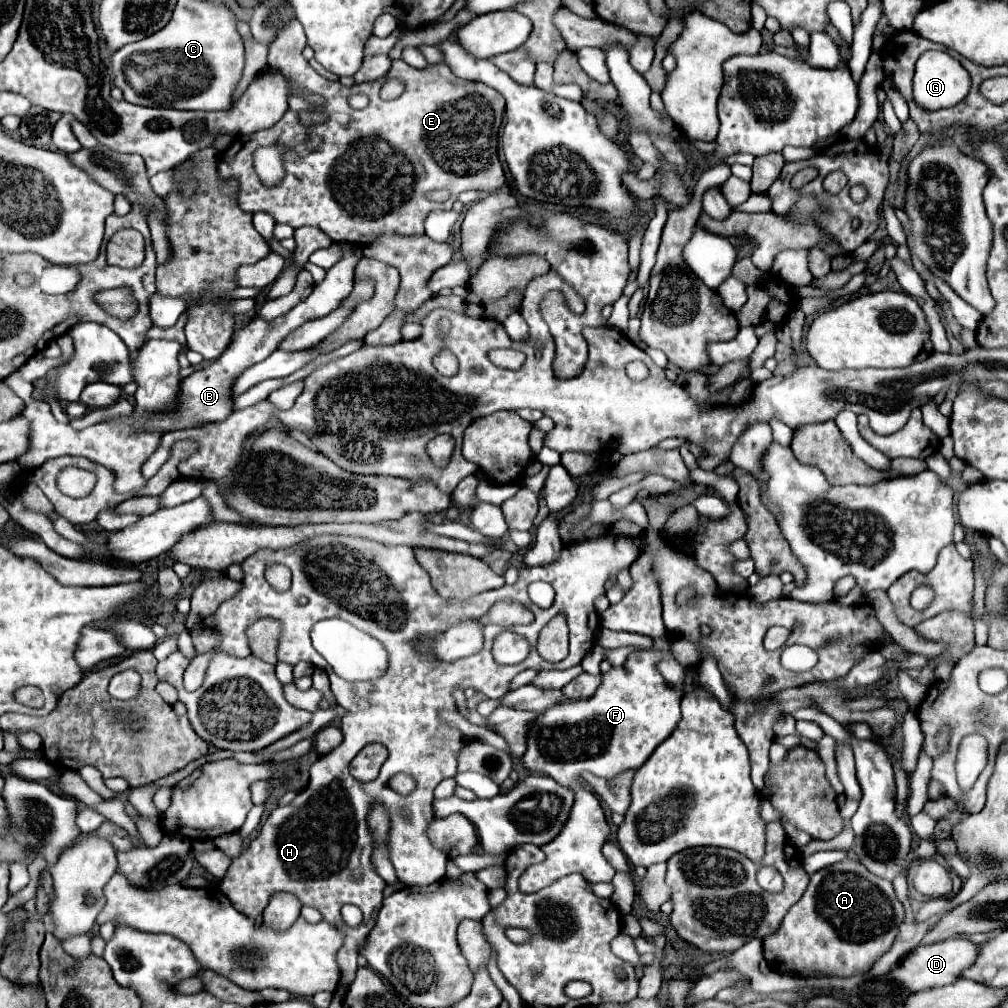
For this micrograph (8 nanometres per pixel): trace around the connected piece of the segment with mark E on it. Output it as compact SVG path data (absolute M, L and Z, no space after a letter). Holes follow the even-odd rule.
M291 18L269 44L269 66L277 68L291 84L289 110L271 128L253 132L249 136L235 136L229 150L225 150L219 158L219 176L225 180L239 180L241 210L249 214L267 212L273 216L275 224L289 224L293 228L315 226L323 230L333 242L369 246L371 242L375 242L375 238L379 238L379 234L419 236L423 234L423 222L427 214L433 210L449 210L461 192L495 192L505 184L505 174L497 156L497 132L505 110L505 98L497 90L485 86L483 82L479 84L455 78L455 74L451 74L445 64L433 64L417 70L403 60L393 60L393 66L385 74L385 78L401 78L405 80L407 88L397 100L385 102L379 98L379 88L383 80L343 86L341 82L331 82L319 76L302 54L306 45L303 26L297 18ZM355 92L363 92L369 96L367 108L353 110L345 104L347 96ZM309 94L321 96L325 100L323 110L327 110L329 114L329 120L325 124L313 128L305 128L297 120L297 114L301 110L307 110L309 106ZM269 144L285 146L283 168L287 170L287 178L283 178L279 186L263 186L259 178L255 178L255 166L251 166L251 152L255 152L259 146ZM441 188L447 188L451 192L451 198L447 202L433 202L427 198L427 192Z

